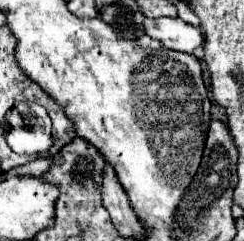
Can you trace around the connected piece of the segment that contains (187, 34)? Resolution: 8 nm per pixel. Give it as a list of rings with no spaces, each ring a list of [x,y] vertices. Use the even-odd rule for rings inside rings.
[[[160,17],[160,19],[146,19],[144,33],[152,39],[158,39],[166,49],[192,53],[196,47],[204,43],[204,37],[200,29],[192,27],[190,23],[184,23],[182,19],[172,17]]]

